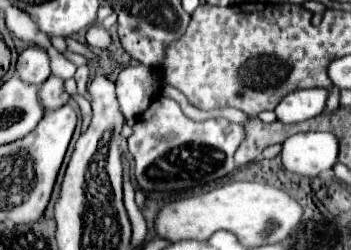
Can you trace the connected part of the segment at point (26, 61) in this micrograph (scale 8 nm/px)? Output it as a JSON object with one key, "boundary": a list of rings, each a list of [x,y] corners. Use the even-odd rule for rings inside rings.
{"boundary":[[[28,46],[20,56],[16,64],[18,76],[28,84],[44,84],[50,76],[50,56],[40,46]]]}

